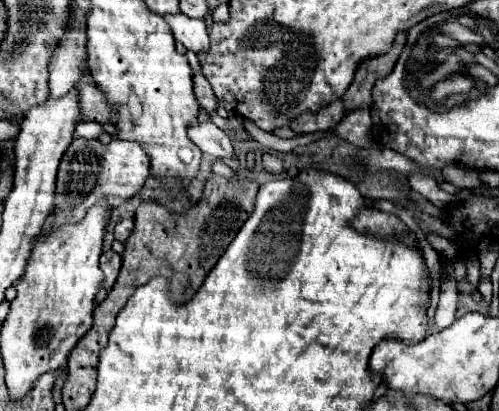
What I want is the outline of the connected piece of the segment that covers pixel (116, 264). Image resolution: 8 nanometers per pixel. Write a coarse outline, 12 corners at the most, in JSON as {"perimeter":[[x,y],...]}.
{"perimeter":[[112,249],[102,253],[100,269],[104,281],[96,295],[96,303],[116,283],[122,257]]}

